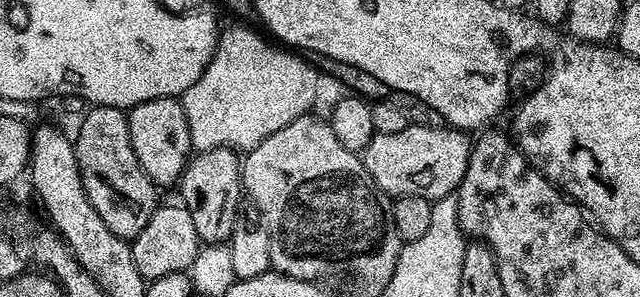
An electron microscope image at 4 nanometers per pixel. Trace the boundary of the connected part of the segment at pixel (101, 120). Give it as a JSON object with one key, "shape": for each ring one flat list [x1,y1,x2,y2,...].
{"shape":[[92,106,79,122,80,127,74,133,74,145,86,196,90,196,94,212,102,216,106,228,110,228,114,236,129,240,136,238,138,232,146,228,150,216,154,216,158,187,152,183,150,176,146,176,142,164,138,164,138,156,134,156,128,115,117,106]]}

